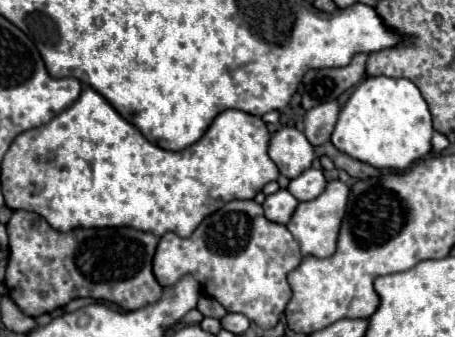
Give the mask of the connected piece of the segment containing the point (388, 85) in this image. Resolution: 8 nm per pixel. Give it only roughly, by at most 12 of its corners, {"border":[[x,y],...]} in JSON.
{"border":[[367,76],[331,142],[373,168],[431,152],[433,120],[405,78]]}

